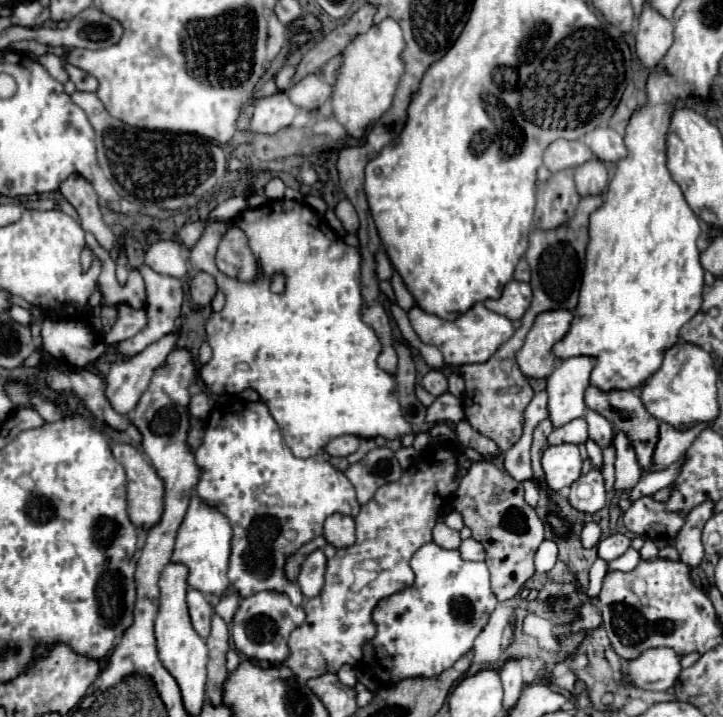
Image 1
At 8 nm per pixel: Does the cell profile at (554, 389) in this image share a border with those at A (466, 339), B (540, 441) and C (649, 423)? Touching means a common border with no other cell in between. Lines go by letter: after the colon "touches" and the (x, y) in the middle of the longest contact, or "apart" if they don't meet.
A: apart
B: touches (551, 421)
C: touches (584, 396)

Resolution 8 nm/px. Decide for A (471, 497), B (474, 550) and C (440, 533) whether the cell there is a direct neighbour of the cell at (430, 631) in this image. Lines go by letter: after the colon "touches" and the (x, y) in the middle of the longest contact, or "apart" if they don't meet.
A: touches (489, 581)
B: touches (467, 559)
C: touches (443, 547)

